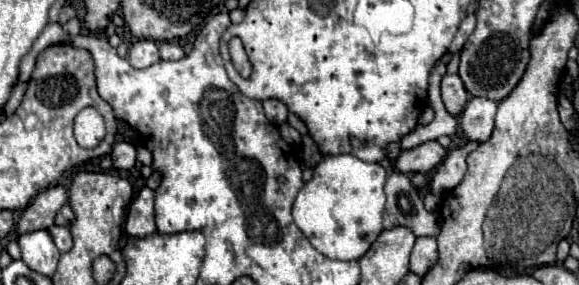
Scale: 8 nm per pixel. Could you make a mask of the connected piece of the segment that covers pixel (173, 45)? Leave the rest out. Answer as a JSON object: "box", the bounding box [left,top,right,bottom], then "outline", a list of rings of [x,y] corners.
{"box":[159,40,185,60],"outline":[[[171,40],[171,42],[161,42],[159,54],[163,60],[181,60],[185,56],[185,50],[177,40]]]}

